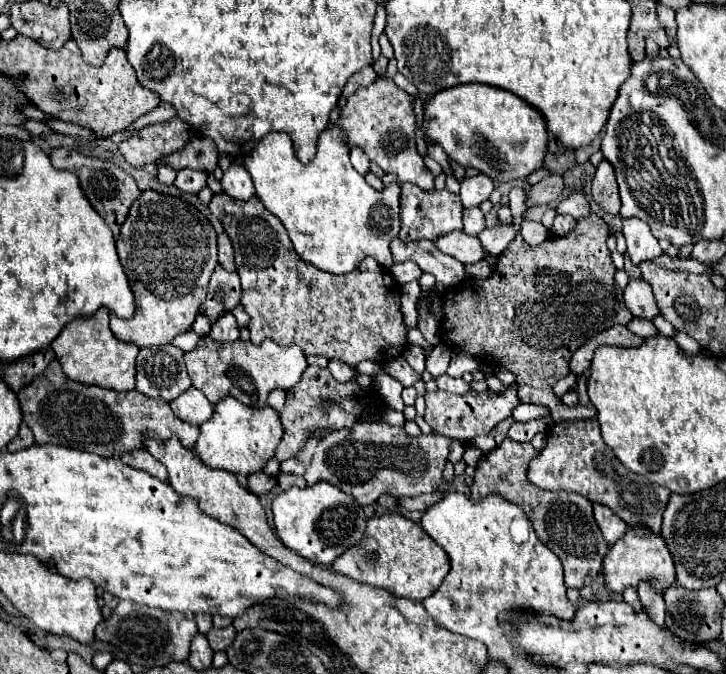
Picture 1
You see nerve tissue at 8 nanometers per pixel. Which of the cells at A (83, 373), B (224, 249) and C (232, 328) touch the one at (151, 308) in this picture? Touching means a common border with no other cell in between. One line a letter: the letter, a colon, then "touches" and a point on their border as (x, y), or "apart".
A: touches (118, 337)
B: touches (217, 250)
C: apart

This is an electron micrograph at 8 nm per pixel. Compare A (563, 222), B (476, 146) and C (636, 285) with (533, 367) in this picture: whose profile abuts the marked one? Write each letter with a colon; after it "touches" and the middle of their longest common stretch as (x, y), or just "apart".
A: touches (568, 233)
B: apart
C: touches (625, 304)

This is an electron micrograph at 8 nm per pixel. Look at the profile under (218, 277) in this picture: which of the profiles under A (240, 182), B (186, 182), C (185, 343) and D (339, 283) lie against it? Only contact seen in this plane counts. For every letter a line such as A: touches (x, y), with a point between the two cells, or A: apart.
A: apart
B: apart
C: touches (195, 332)
D: touches (240, 285)

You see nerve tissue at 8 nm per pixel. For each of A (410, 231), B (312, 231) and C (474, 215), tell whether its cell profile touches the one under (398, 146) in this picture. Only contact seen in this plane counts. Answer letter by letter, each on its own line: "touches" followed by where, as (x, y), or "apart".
A: touches (417, 186)
B: touches (344, 134)
C: apart

